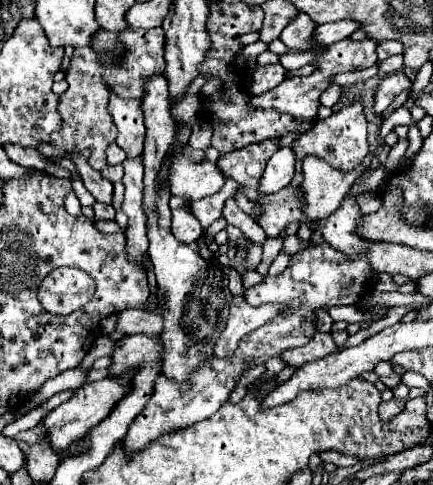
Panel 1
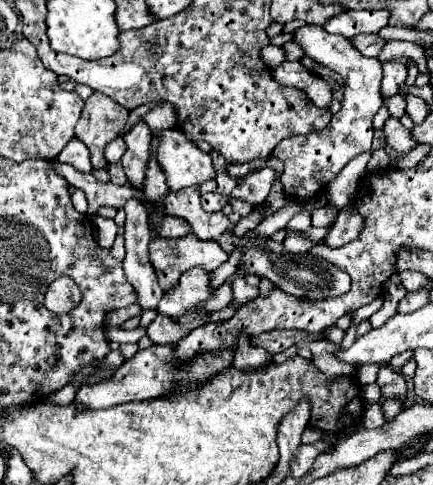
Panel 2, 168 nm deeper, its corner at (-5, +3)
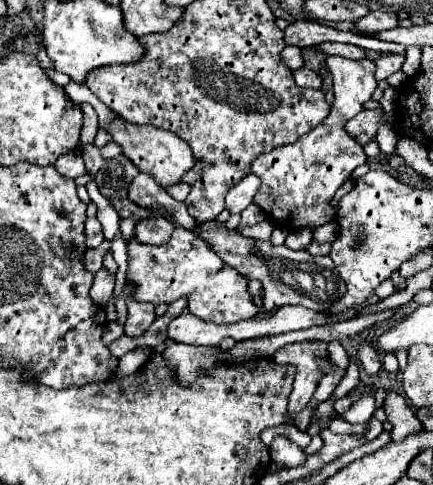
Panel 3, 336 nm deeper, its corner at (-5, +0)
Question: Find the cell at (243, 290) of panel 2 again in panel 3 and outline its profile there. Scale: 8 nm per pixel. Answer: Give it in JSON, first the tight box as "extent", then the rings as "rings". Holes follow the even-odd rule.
{"extent":[127,227,257,325],"rings":[[[177,227],[165,245],[143,245],[137,239],[129,241],[129,269],[127,277],[137,283],[135,299],[159,303],[173,303],[175,299],[189,295],[189,311],[199,319],[213,321],[219,325],[239,323],[257,315],[257,305],[247,291],[247,279],[227,267],[211,247],[193,231]]]}

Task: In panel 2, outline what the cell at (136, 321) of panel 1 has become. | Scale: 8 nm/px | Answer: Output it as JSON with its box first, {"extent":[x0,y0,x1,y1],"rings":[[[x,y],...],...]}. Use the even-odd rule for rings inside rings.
{"extent":[147,316,205,344],"rings":[[[157,316],[149,328],[147,328],[147,336],[155,342],[155,344],[177,344],[181,338],[185,338],[191,330],[195,330],[197,326],[203,326],[205,322],[201,318],[195,318],[187,324],[177,324],[167,316]]]}

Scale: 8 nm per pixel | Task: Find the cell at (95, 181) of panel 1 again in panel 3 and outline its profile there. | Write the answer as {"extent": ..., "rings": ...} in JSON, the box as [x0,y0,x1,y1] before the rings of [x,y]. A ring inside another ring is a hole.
{"extent":[55,149,85,179],"rings":[[[79,149],[69,151],[67,155],[61,155],[61,157],[55,161],[55,167],[57,167],[57,171],[59,171],[61,175],[71,177],[71,179],[75,179],[75,177],[79,177],[79,175],[85,173],[83,155],[81,155]]]}

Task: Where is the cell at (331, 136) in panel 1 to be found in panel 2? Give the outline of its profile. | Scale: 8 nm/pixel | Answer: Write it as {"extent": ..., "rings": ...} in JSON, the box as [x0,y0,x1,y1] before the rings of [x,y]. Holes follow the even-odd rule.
{"extent":[273,24,383,202],"rings":[[[307,24],[295,32],[295,42],[301,44],[301,48],[309,58],[337,72],[343,78],[345,86],[349,88],[349,92],[343,92],[341,110],[333,114],[329,126],[323,128],[323,132],[311,132],[307,136],[295,136],[291,140],[283,140],[283,144],[279,144],[273,152],[273,156],[285,164],[285,170],[281,174],[281,184],[287,198],[303,202],[313,198],[313,194],[321,194],[325,186],[341,172],[341,168],[349,160],[371,150],[373,142],[371,120],[383,106],[383,96],[381,96],[381,62],[377,58],[359,56],[359,52],[355,52],[353,44],[347,38],[339,34],[329,34],[325,32],[323,26]]]}

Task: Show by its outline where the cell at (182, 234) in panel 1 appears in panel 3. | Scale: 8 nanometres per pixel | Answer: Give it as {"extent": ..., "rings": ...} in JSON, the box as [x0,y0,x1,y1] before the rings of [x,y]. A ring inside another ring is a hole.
{"extent":[137,217,175,245],"rings":[[[153,217],[153,219],[141,219],[137,223],[137,241],[149,243],[149,245],[163,245],[167,239],[171,239],[171,233],[175,227],[167,223],[163,217]]]}

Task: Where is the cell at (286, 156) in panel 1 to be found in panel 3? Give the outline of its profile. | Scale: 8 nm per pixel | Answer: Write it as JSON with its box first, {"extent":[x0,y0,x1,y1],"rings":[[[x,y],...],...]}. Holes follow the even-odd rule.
{"extent":[225,175,259,213],"rings":[[[247,175],[243,177],[235,187],[225,197],[225,207],[229,213],[241,213],[247,205],[253,203],[255,191],[259,191],[259,177],[257,175]]]}

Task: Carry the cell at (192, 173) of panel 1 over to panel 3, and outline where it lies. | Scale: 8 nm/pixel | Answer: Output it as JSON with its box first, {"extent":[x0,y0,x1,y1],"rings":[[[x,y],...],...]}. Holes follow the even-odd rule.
{"extent":[107,119,197,189],"rings":[[[117,119],[111,127],[107,127],[107,131],[113,135],[113,141],[121,145],[123,153],[137,165],[137,169],[151,173],[155,177],[155,181],[165,189],[181,183],[181,179],[197,163],[189,143],[171,131],[163,131],[163,129],[157,129],[153,125],[131,125],[123,119]]]}

